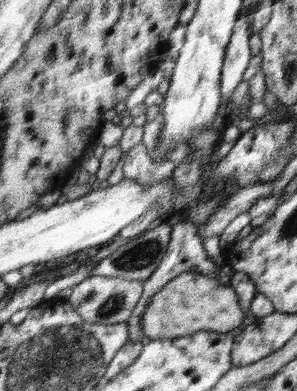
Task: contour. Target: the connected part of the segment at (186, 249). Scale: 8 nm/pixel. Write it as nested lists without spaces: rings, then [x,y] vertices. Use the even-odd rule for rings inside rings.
[[[182,221],[177,224],[174,224],[171,227],[171,237],[167,247],[165,248],[164,256],[160,259],[160,262],[157,264],[157,267],[154,269],[154,272],[147,278],[143,284],[145,289],[142,294],[142,298],[138,302],[135,310],[132,311],[131,318],[127,320],[128,328],[130,329],[130,338],[134,342],[141,338],[142,323],[141,318],[148,306],[148,303],[151,302],[151,298],[165,287],[165,284],[168,284],[175,276],[192,270],[192,266],[197,266],[198,270],[202,275],[207,277],[216,278],[216,271],[220,270],[206,254],[203,240],[199,237],[199,229],[195,224],[191,222]]]

